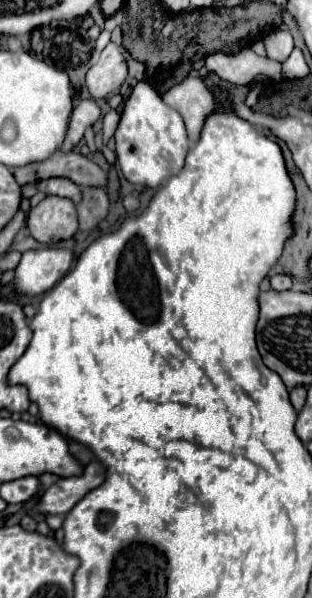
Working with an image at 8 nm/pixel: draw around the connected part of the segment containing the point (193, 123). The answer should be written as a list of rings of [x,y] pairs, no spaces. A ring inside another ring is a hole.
[[[187,76],[181,84],[165,92],[163,100],[183,116],[191,142],[199,140],[199,132],[203,130],[203,120],[207,120],[211,112],[227,108],[227,104],[219,104],[219,100],[215,100],[215,94],[205,86],[201,78],[193,76]]]

